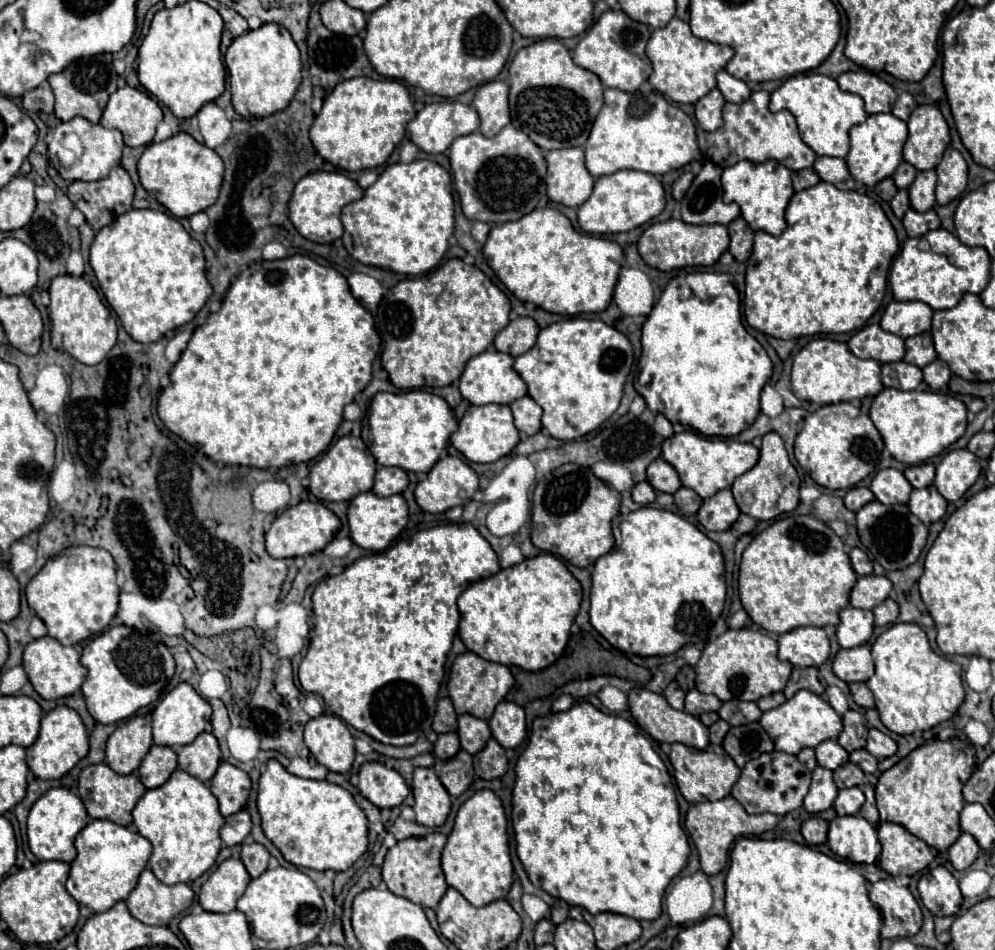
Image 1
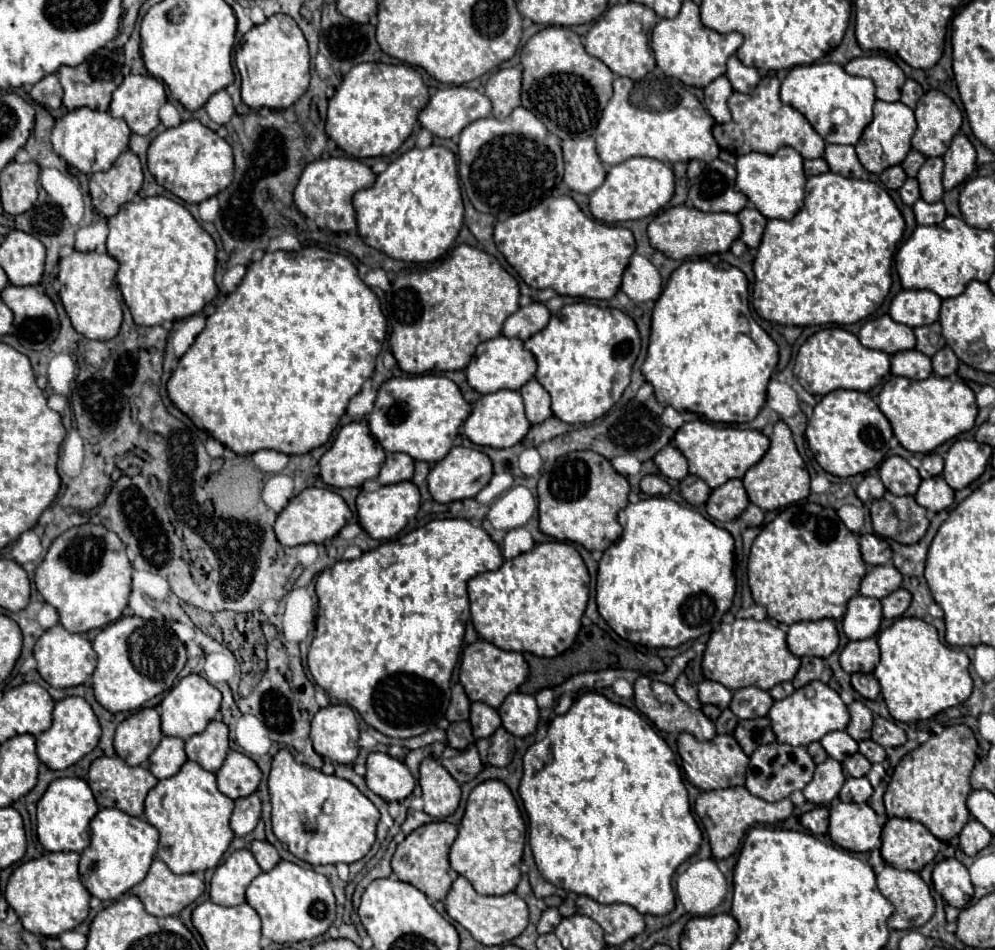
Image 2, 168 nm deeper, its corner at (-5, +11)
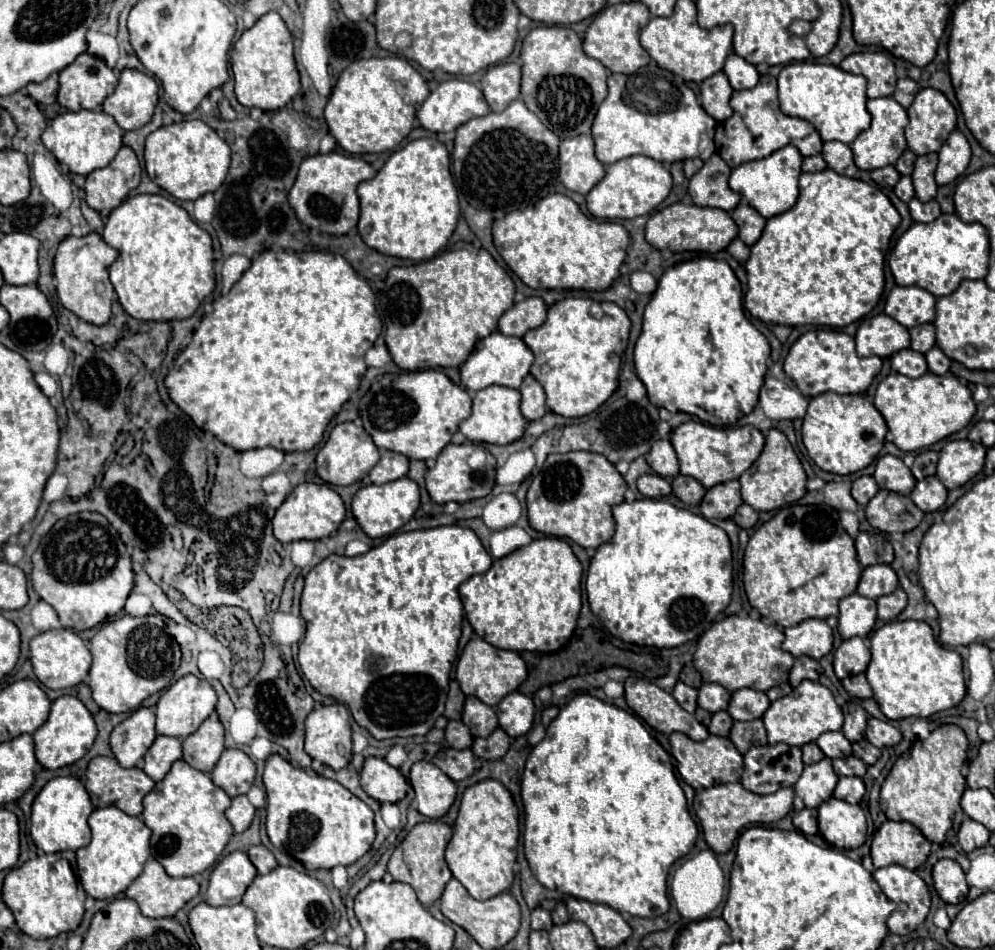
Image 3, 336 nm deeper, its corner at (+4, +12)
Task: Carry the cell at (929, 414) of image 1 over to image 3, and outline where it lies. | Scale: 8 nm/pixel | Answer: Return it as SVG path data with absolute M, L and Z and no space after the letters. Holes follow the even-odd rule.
M890 372L876 388L874 406L884 416L888 430L894 436L894 444L904 452L922 450L962 430L976 412L968 386L964 386L956 376L936 376L932 372L926 372L920 378Z

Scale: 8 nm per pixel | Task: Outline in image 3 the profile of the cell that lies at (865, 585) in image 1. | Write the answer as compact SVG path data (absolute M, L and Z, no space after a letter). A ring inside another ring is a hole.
M878 564L878 566L864 568L856 592L866 598L876 600L884 594L890 594L896 588L898 588L898 578L896 578L896 572L892 570L892 566Z

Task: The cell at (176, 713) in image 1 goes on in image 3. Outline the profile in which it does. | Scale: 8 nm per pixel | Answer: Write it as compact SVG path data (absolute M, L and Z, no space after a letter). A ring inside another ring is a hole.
M186 674L160 696L156 704L156 732L174 738L190 736L214 712L214 706L216 706L214 688L206 680L196 678L194 674Z

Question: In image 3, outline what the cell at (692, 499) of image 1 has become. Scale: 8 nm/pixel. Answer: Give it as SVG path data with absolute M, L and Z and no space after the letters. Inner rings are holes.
M678 474L674 480L672 480L672 492L684 502L684 504L700 504L702 496L706 494L706 488L690 478L690 476L684 476L684 474Z

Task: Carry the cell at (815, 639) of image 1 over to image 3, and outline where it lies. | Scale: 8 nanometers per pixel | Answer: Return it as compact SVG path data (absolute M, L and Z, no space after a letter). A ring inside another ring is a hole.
M804 620L796 626L790 626L784 630L786 640L782 644L782 650L790 652L792 656L810 656L820 660L822 656L826 656L832 650L832 630L826 624L826 620Z

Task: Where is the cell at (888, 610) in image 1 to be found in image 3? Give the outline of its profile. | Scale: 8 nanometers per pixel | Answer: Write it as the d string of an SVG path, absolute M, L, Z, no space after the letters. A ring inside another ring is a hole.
M896 588L894 592L880 596L876 604L878 604L878 618L890 622L906 608L906 592L902 588Z

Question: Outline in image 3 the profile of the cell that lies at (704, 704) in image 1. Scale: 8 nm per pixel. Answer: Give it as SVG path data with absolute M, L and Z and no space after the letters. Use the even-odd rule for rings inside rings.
M702 684L698 690L698 706L708 712L726 710L730 702L730 692L720 684Z

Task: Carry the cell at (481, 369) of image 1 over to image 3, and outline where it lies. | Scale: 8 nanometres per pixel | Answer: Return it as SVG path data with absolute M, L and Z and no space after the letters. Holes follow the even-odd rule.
M492 332L490 336L482 338L476 348L472 350L472 354L468 356L468 360L460 366L460 374L462 374L462 384L470 390L470 392L478 392L482 388L488 388L492 384L500 384L500 386L508 386L508 388L518 388L520 382L524 380L524 376L528 374L530 366L534 362L534 354L532 350L522 342L522 338L516 336L504 336L500 332Z

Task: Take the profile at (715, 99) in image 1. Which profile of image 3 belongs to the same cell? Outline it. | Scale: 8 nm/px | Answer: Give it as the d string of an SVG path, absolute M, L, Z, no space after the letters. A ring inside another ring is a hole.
M718 72L710 78L706 78L700 84L700 102L702 108L716 120L716 122L724 122L726 118L732 116L732 108L728 104L732 94L730 82L724 76L724 72Z

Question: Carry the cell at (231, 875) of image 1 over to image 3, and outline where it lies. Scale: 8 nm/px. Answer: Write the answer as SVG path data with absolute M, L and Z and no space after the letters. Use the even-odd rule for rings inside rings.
M230 852L210 874L206 902L210 906L238 904L254 876L256 868L250 858L244 852Z

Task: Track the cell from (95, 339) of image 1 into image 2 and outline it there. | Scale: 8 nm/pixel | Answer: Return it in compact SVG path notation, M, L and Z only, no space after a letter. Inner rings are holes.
M73 251L59 261L59 297L73 327L87 339L113 339L121 327L121 303L117 301L115 273L119 263L109 253Z

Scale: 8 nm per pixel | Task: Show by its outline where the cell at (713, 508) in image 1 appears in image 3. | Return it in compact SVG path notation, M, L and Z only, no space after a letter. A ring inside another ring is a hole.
M738 480L722 482L706 490L706 496L700 502L700 512L704 518L732 518L736 508L742 504Z

